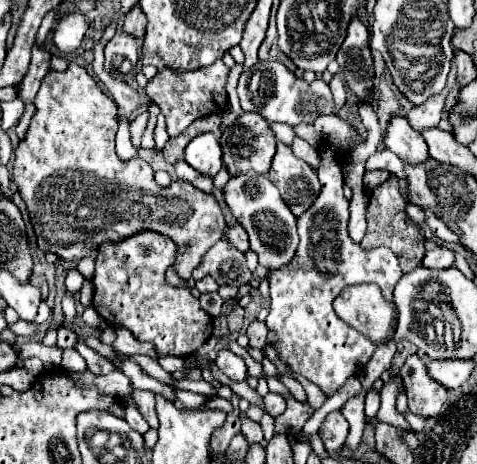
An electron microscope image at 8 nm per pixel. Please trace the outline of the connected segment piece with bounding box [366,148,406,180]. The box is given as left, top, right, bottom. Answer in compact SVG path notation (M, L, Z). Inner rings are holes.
M378 150L378 152L374 152L368 160L366 160L366 168L368 170L374 170L374 168L382 168L382 170L388 170L390 174L394 174L396 178L406 178L406 174L404 174L404 164L402 164L402 160L394 154L394 152L390 152L390 150Z

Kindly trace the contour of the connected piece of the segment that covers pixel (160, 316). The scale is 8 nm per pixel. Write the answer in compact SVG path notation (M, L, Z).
M140 232L128 240L122 240L118 244L102 244L96 254L96 272L92 278L94 284L94 308L96 312L110 324L110 326L122 326L128 328L136 340L140 342L152 342L156 344L156 350L160 356L180 356L188 358L196 352L210 336L212 336L212 318L208 312L200 308L198 298L190 294L188 286L170 286L164 280L166 270L176 260L176 246L172 240L158 232Z

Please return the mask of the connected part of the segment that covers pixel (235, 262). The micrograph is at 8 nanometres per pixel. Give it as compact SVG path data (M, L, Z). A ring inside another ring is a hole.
M222 238L202 256L202 262L192 272L194 280L202 280L204 276L212 276L220 286L242 286L250 282L252 272L246 268L244 254Z

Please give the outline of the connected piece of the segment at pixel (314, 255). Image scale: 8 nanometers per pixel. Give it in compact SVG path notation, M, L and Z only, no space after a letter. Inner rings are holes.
M322 140L318 146L320 164L316 166L318 180L322 184L318 198L312 208L308 208L298 218L300 246L294 260L280 268L268 272L268 286L272 298L272 310L266 318L266 326L278 334L276 350L294 372L302 374L306 380L322 388L326 396L332 396L350 376L355 376L366 366L376 346L360 336L358 330L342 322L332 302L336 290L350 284L376 282L382 288L386 300L392 300L392 290L402 276L398 258L388 248L362 250L360 244L352 242L348 236L348 200L344 198L344 168L338 154L338 144Z

